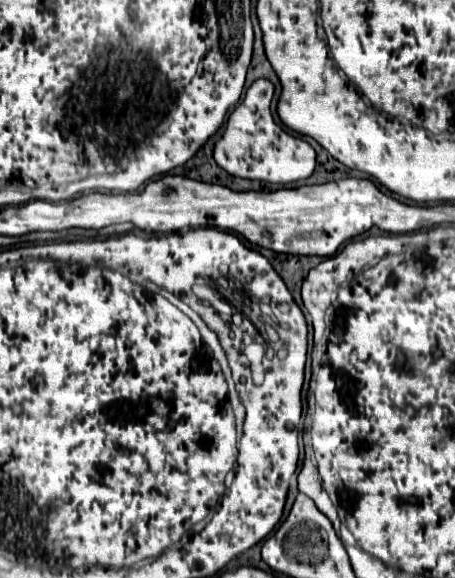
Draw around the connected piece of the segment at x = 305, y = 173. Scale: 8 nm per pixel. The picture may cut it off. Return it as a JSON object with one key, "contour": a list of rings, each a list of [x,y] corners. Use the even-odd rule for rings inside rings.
{"contour":[[[266,78],[256,80],[244,100],[230,114],[222,136],[214,144],[216,164],[232,176],[246,180],[260,180],[272,184],[290,184],[304,180],[314,172],[316,152],[312,146],[300,138],[288,136],[274,120],[270,112],[270,102],[274,96],[274,84]]]}

